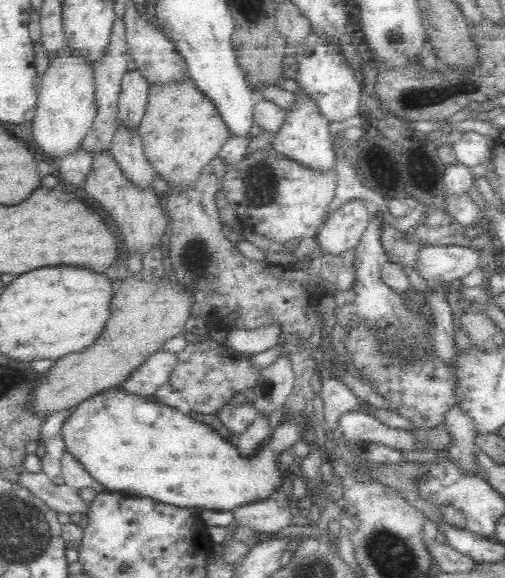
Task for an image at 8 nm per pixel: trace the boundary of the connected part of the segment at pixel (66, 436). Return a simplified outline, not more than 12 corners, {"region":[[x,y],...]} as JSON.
{"region":[[117,389],[62,421],[66,452],[107,491],[233,511],[272,498],[277,456]]}

